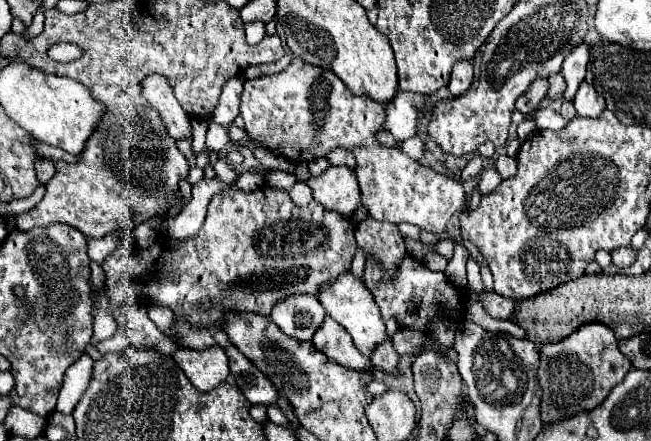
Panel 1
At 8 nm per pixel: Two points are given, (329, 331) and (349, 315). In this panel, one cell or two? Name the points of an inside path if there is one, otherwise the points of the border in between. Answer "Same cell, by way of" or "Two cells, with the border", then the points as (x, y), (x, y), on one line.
Two cells, with the border (327, 315), (347, 330), (347, 333), (351, 336), (351, 341), (354, 341), (355, 349), (358, 349), (363, 357), (371, 360)

